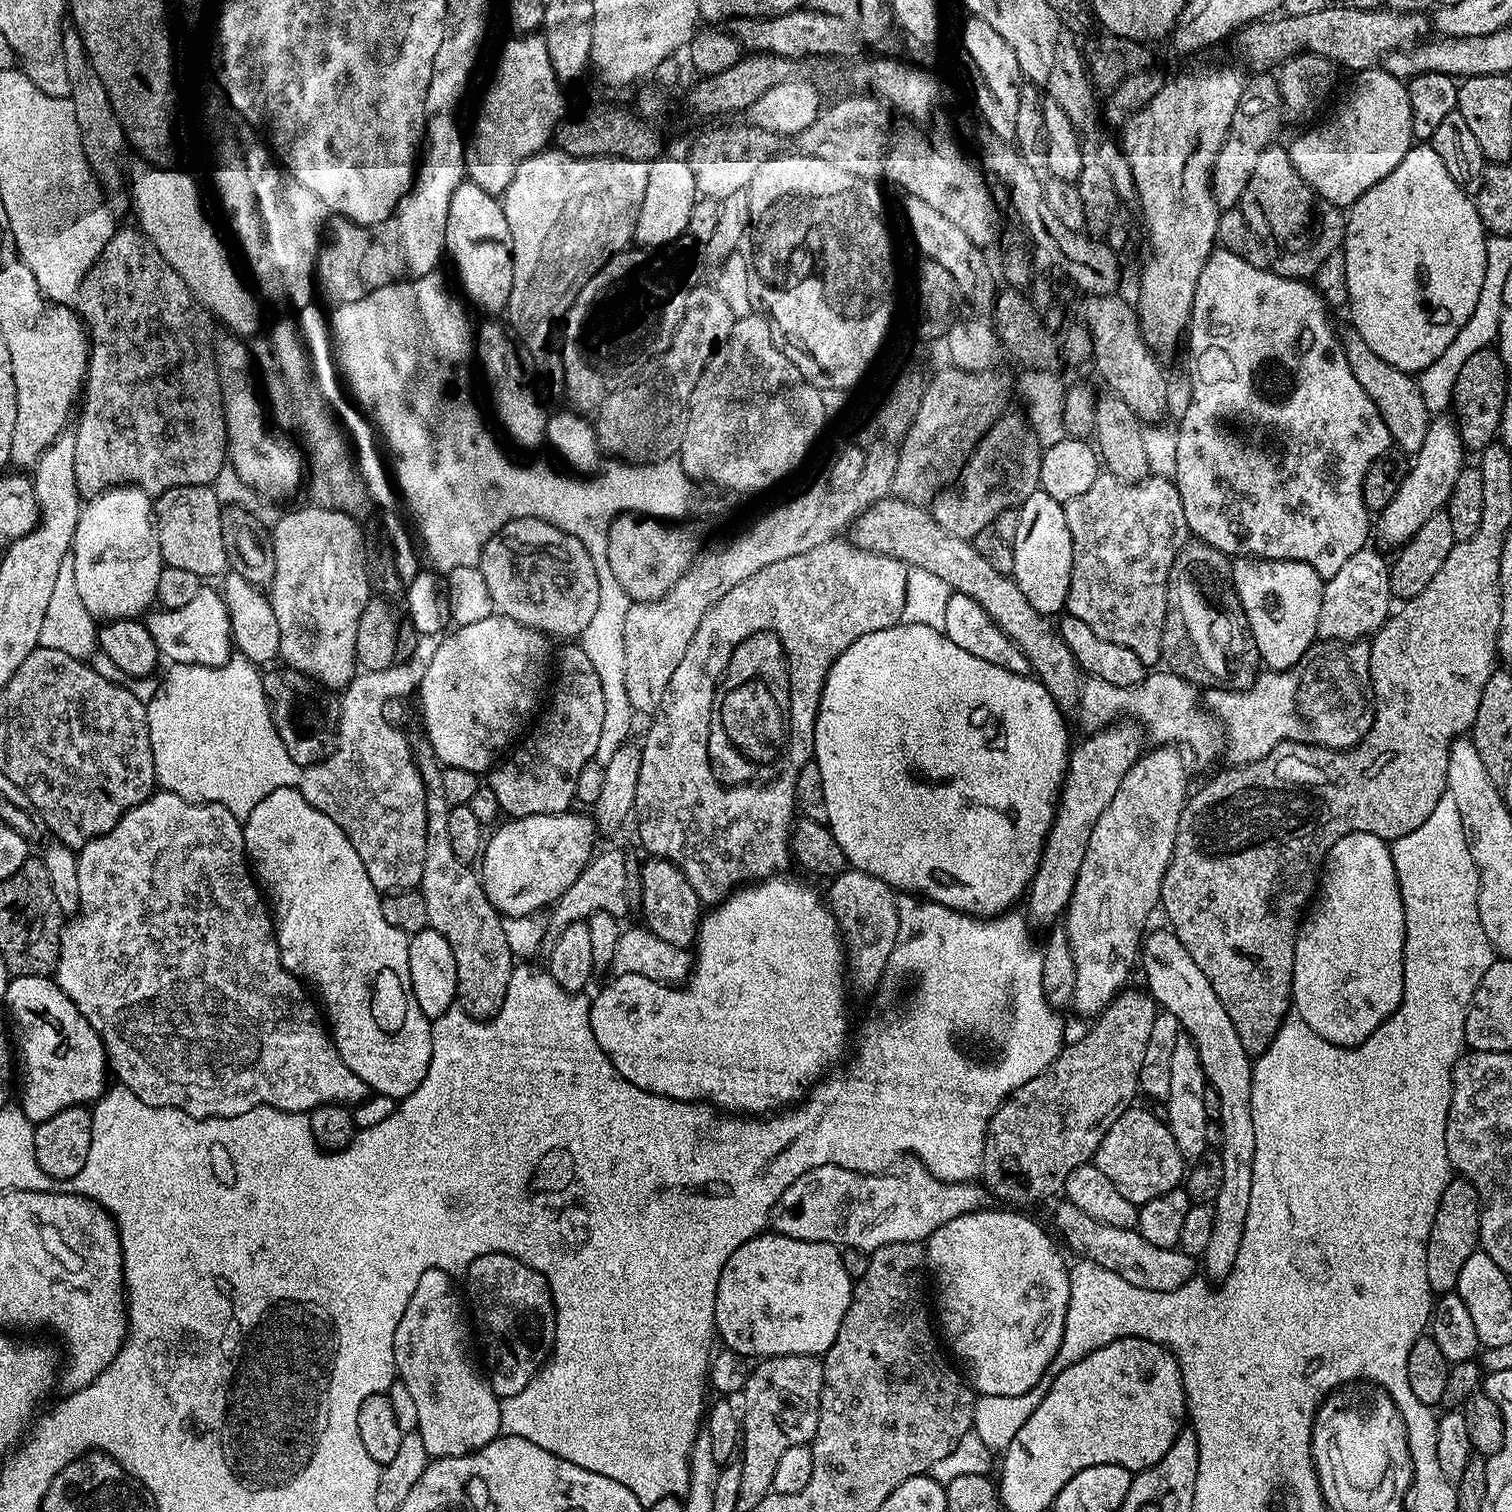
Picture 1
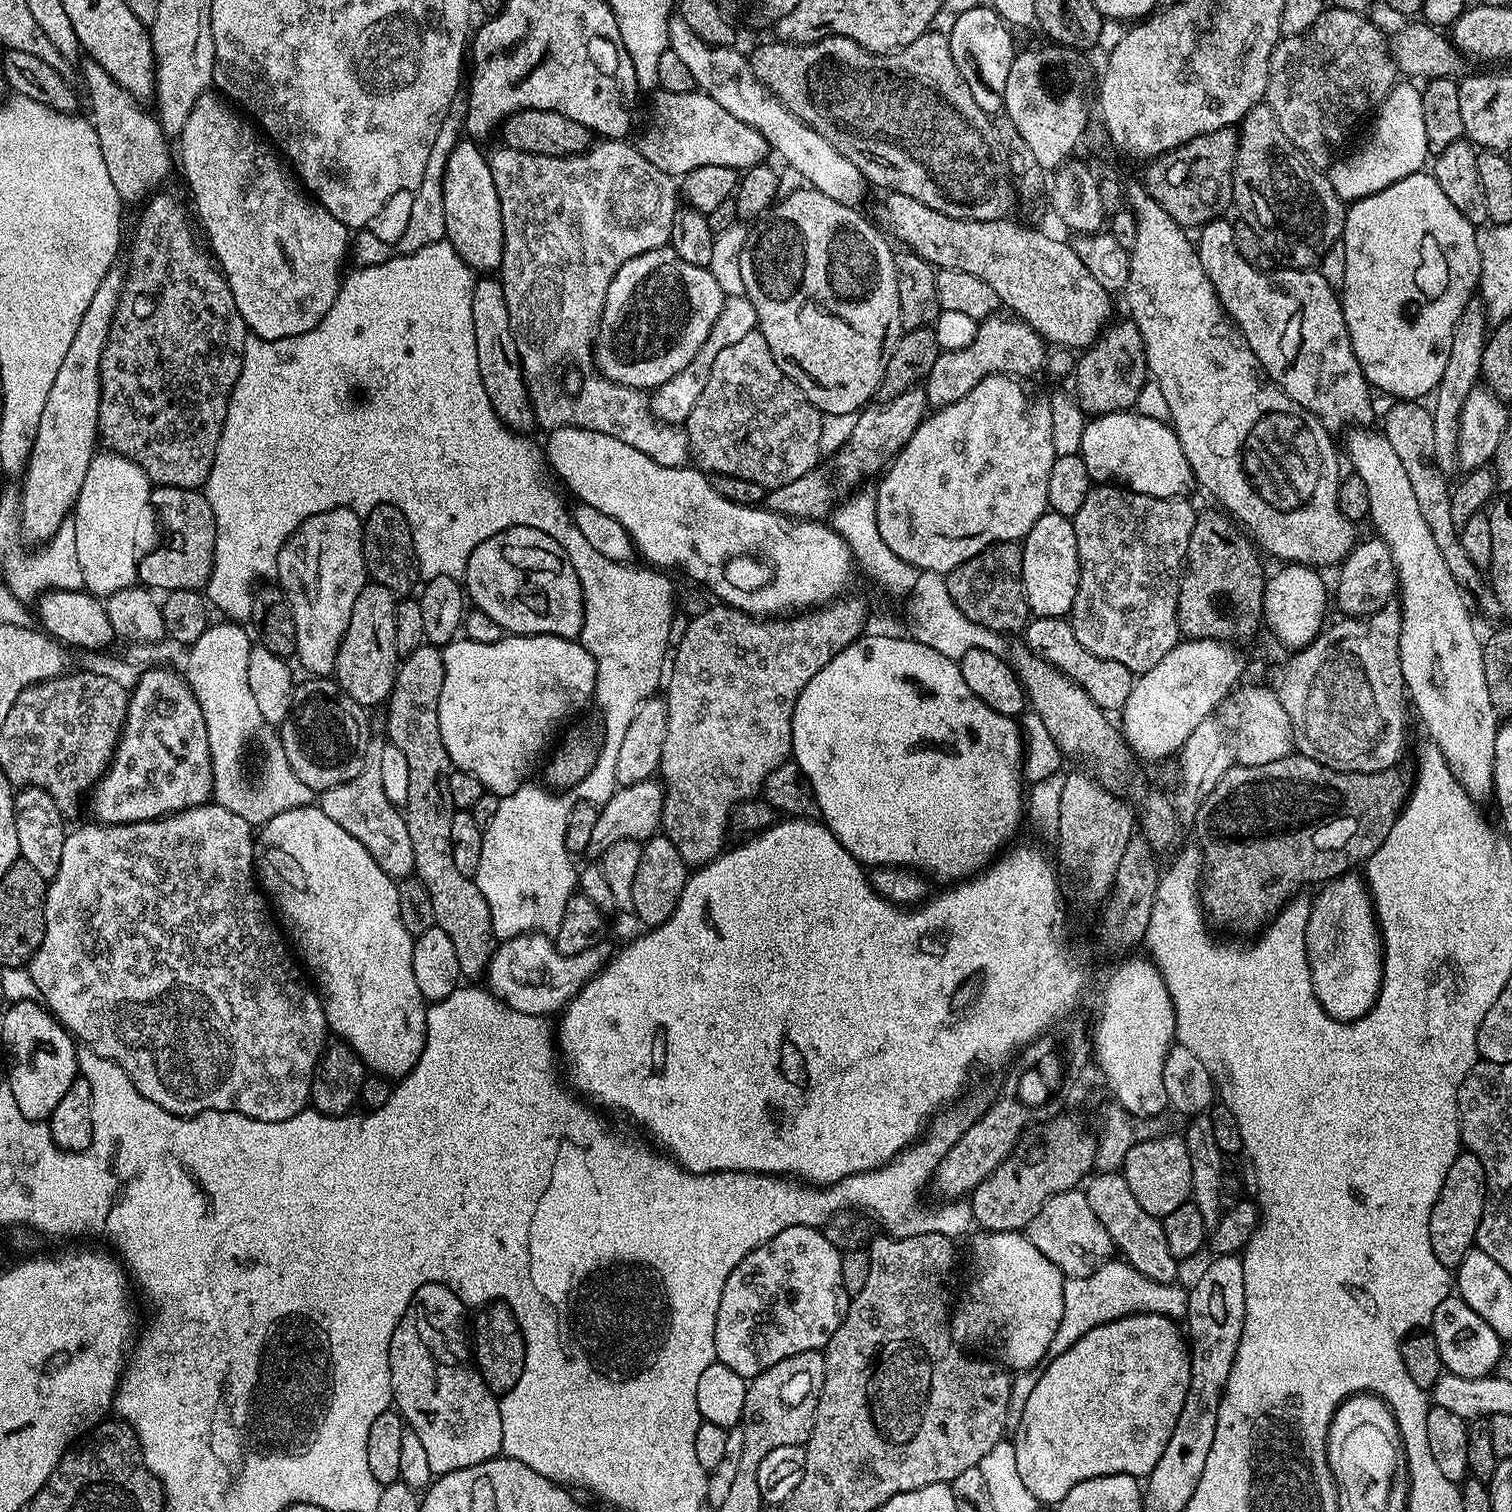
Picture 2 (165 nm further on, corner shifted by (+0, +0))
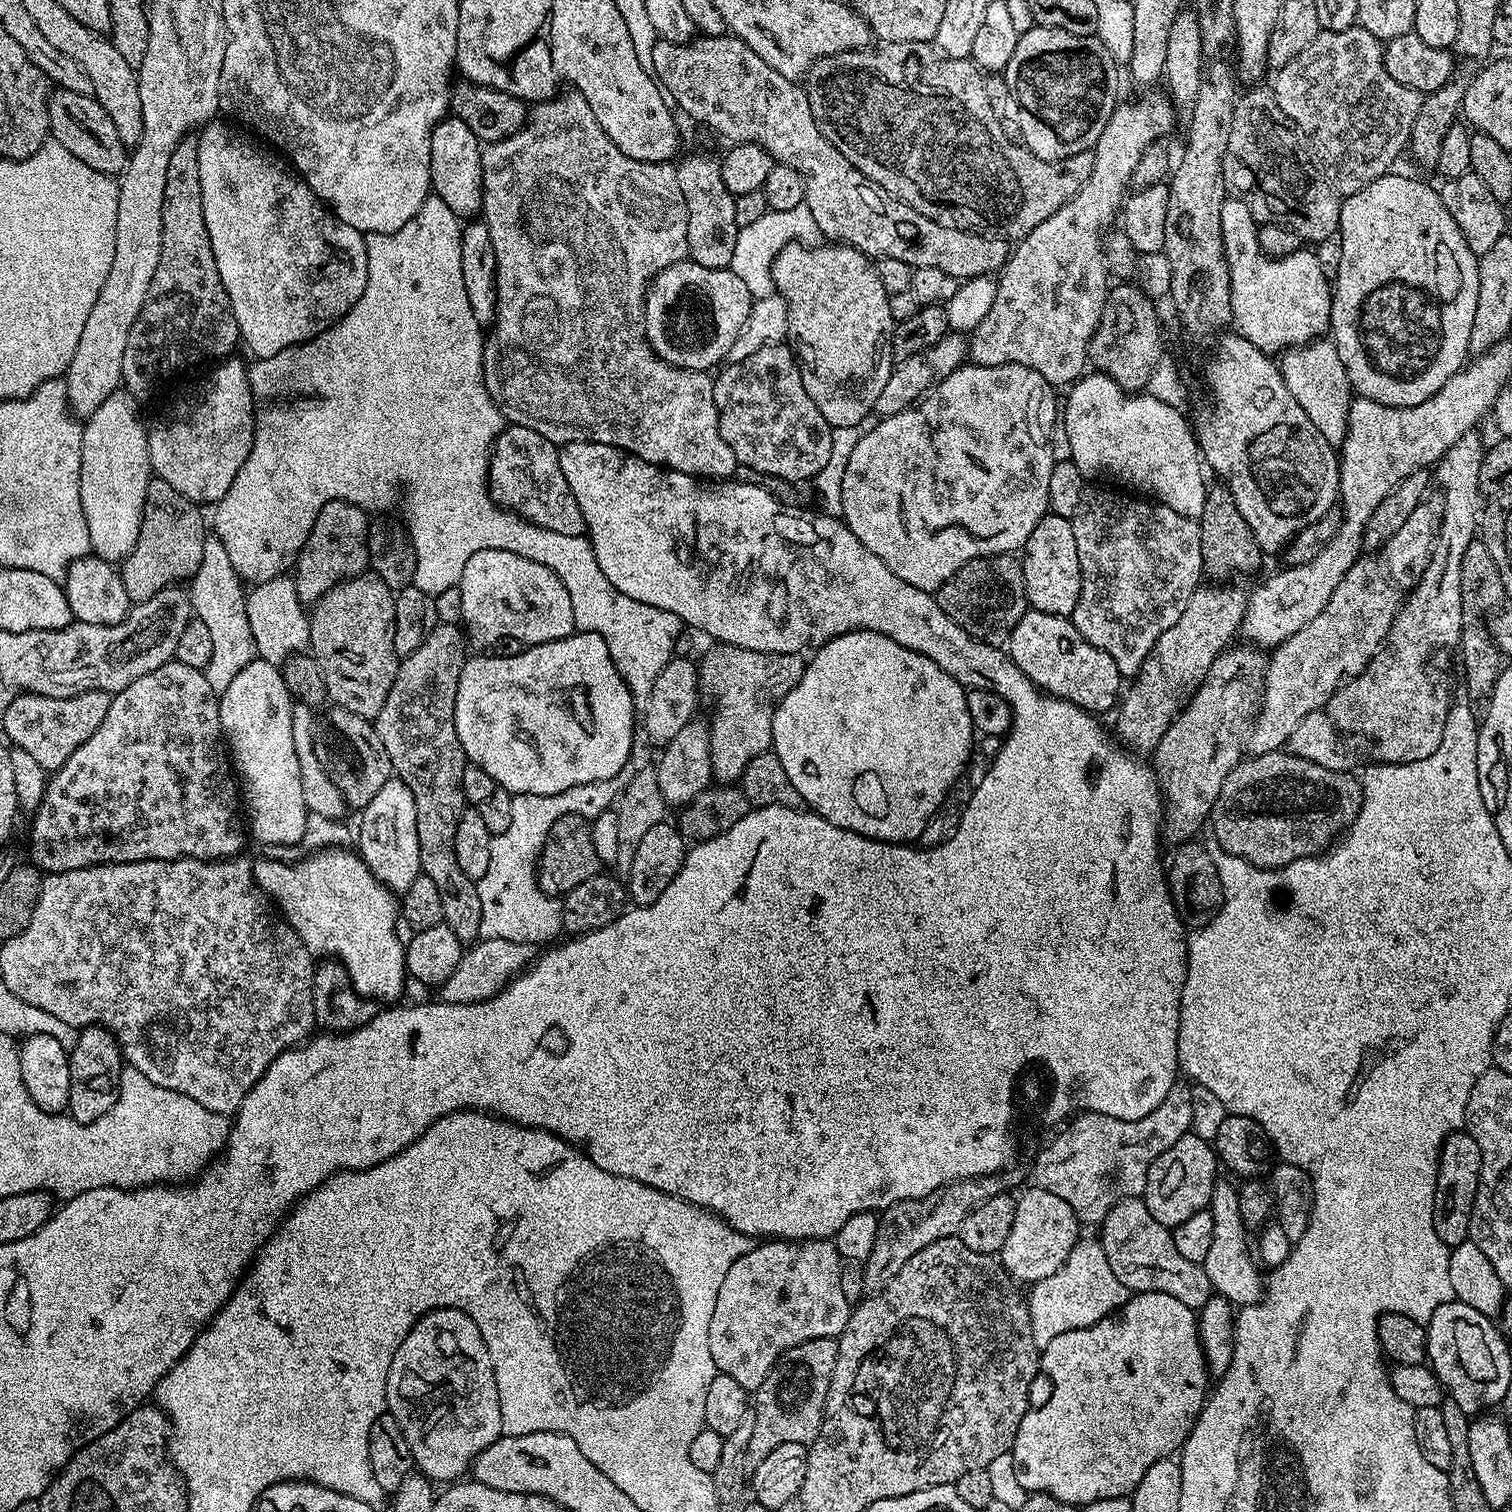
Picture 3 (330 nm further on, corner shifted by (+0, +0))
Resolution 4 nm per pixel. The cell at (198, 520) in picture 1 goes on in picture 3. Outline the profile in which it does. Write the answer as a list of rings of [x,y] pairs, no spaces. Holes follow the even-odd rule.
[[[155,478],[149,480],[138,542],[134,542],[134,550],[130,550],[118,568],[122,586],[126,586],[126,594],[132,604],[141,604],[146,602],[146,598],[154,598],[154,594],[163,588],[191,581],[202,562],[202,546],[206,539],[206,516],[200,512],[203,511],[197,504],[178,494],[170,482]]]

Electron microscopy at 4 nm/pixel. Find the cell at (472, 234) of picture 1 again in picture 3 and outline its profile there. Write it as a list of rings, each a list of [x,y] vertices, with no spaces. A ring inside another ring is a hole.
[[[449,114],[434,126],[430,138],[430,178],[431,191],[442,198],[456,216],[476,218],[481,215],[484,206],[482,143],[459,116]]]

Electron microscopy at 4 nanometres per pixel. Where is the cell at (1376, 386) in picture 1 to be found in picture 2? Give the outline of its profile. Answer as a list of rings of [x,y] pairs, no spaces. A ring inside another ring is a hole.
[[[1401,400],[1393,403],[1393,408],[1384,416],[1384,427],[1382,433],[1385,438],[1394,446],[1399,461],[1403,463],[1407,477],[1410,478],[1411,488],[1414,489],[1416,500],[1419,503],[1419,510],[1423,515],[1438,549],[1442,552],[1446,564],[1450,568],[1450,574],[1459,582],[1461,589],[1469,593],[1476,592],[1480,587],[1485,587],[1486,580],[1482,577],[1481,569],[1477,568],[1470,558],[1466,558],[1466,550],[1462,550],[1460,534],[1454,524],[1454,518],[1450,518],[1450,502],[1452,494],[1450,484],[1447,484],[1445,473],[1440,471],[1436,463],[1436,443],[1434,442],[1434,418],[1431,411],[1423,403],[1415,400]]]

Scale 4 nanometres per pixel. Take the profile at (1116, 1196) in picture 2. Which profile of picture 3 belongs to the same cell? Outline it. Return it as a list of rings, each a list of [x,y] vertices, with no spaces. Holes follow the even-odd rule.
[[[1129,1198],[1127,1200],[1118,1200],[1116,1205],[1108,1212],[1108,1217],[1104,1223],[1099,1225],[1098,1239],[1100,1245],[1106,1250],[1106,1262],[1110,1262],[1110,1270],[1114,1270],[1114,1275],[1118,1277],[1118,1282],[1126,1286],[1133,1293],[1137,1292],[1161,1292],[1170,1294],[1178,1298],[1178,1302],[1186,1302],[1193,1310],[1198,1310],[1214,1294],[1214,1289],[1210,1278],[1206,1278],[1203,1264],[1195,1264],[1182,1254],[1174,1246],[1174,1238],[1171,1231],[1162,1226],[1162,1222],[1154,1219],[1154,1214],[1146,1210],[1143,1199]]]

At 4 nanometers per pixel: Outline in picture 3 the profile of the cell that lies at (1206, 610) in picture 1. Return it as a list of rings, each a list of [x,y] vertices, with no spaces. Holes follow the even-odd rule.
[[[1209,487],[1206,506],[1202,506],[1202,514],[1198,517],[1198,523],[1205,577],[1214,580],[1228,580],[1236,578],[1239,572],[1252,572],[1259,566],[1262,550],[1250,526],[1246,526],[1246,518],[1242,518],[1238,506],[1234,506],[1234,494],[1230,494],[1228,488]]]

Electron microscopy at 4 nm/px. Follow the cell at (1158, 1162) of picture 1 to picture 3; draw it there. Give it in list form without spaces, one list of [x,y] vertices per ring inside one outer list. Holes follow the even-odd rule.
[[[1189,1130],[1170,1150],[1162,1150],[1146,1174],[1143,1202],[1154,1219],[1162,1222],[1169,1230],[1176,1228],[1186,1218],[1205,1211],[1212,1201],[1212,1191],[1218,1179],[1218,1157],[1209,1141],[1198,1138]]]

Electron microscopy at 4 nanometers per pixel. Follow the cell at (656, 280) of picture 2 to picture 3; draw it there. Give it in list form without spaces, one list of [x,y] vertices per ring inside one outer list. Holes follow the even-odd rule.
[[[685,258],[674,266],[666,266],[666,270],[652,279],[648,291],[644,293],[644,338],[654,354],[668,364],[695,372],[708,372],[721,363],[720,359],[728,356],[730,346],[738,338],[742,326],[746,326],[746,318],[750,318],[752,302],[750,290],[746,290],[742,278],[738,278],[731,267],[707,268]]]

